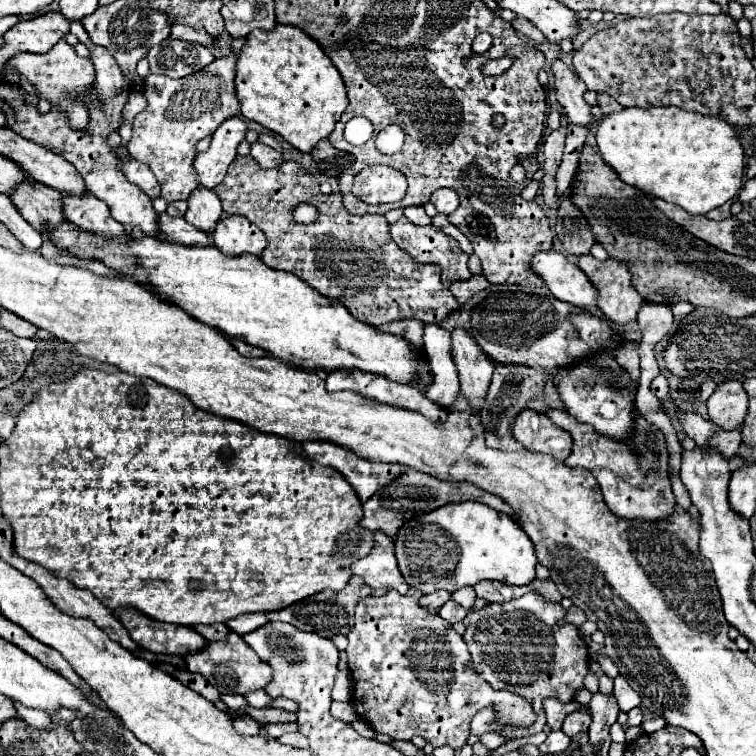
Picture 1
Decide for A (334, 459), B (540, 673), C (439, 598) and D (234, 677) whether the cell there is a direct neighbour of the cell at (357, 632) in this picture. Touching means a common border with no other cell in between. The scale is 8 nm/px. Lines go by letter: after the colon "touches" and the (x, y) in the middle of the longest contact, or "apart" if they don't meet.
A: apart
B: touches (497, 689)
C: touches (425, 606)
D: apart

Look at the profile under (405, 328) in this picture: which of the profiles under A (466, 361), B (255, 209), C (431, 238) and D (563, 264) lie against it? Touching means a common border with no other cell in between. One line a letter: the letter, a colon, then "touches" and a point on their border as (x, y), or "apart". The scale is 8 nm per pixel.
A: apart
B: touches (402, 318)
C: apart
D: apart

